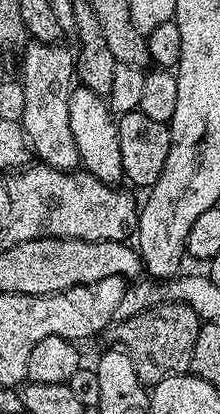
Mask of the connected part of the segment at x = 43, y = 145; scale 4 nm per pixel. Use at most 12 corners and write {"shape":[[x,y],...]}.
{"shape":[[32,40],[17,74],[23,134],[54,169],[81,162],[69,127],[76,54]]}

